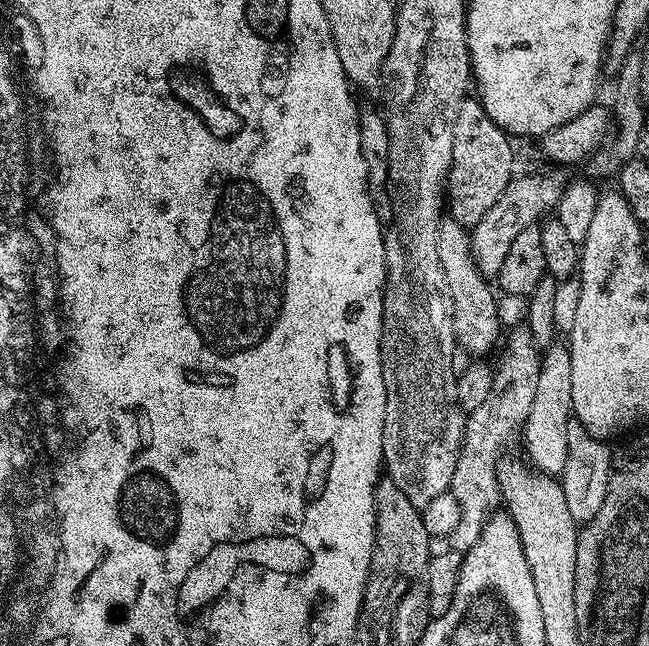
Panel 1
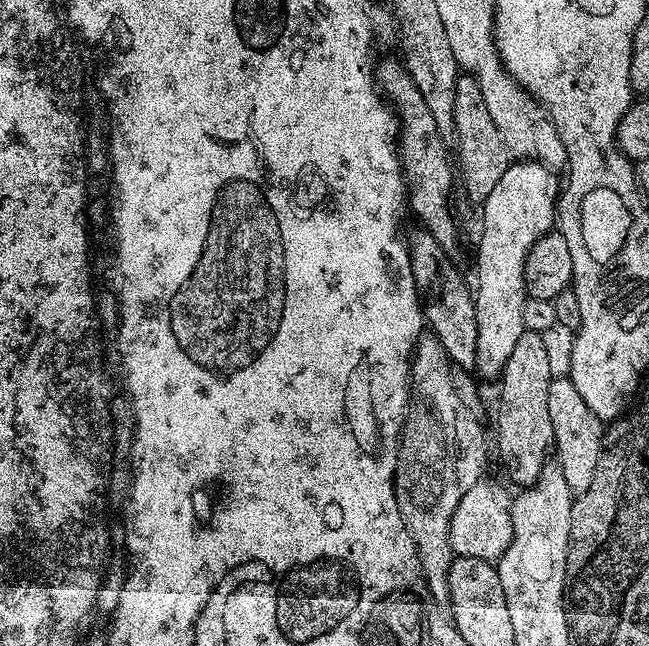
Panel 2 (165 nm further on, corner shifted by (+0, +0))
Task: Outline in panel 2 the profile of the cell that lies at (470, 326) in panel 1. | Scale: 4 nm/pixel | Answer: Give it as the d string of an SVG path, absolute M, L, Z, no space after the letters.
M399 59L384 60L375 65L374 80L385 101L394 109L398 121L398 151L400 170L406 181L406 204L420 221L419 227L427 230L442 246L445 252L455 253L456 220L452 217L452 180L454 184L454 164L448 161L446 142L434 126L434 118L414 86L408 69Z

